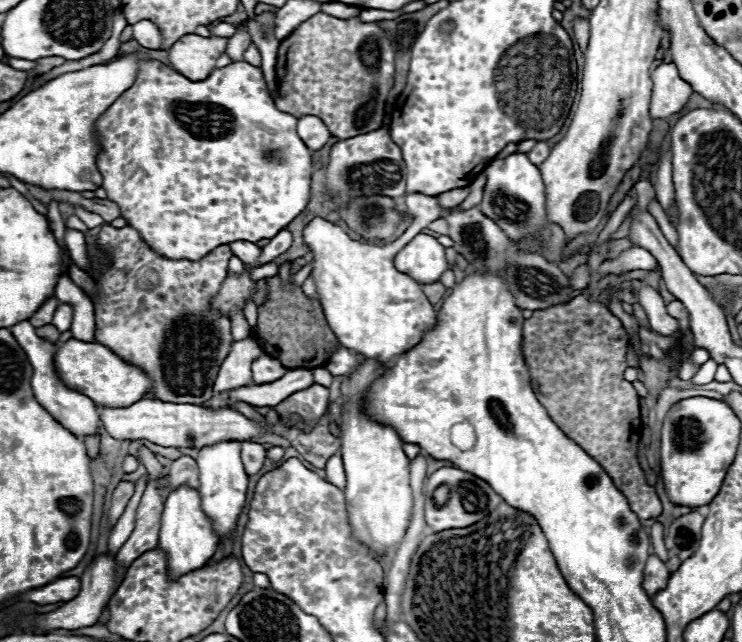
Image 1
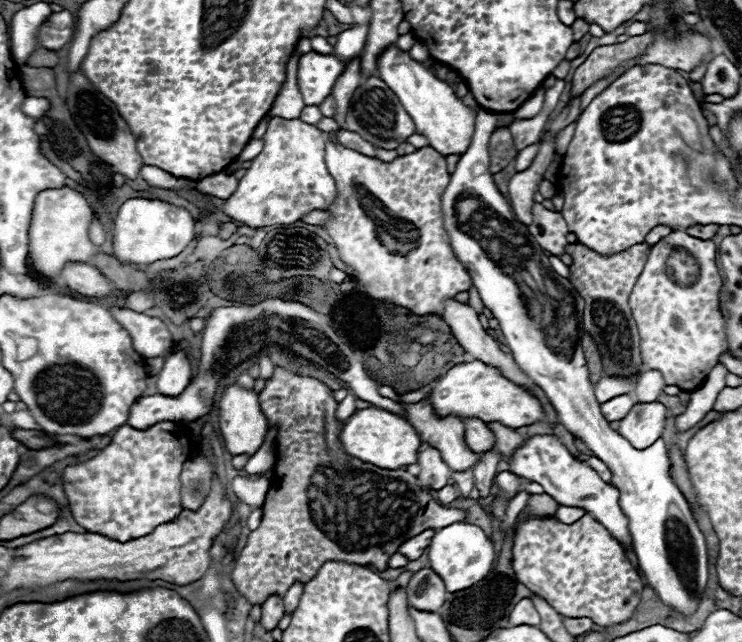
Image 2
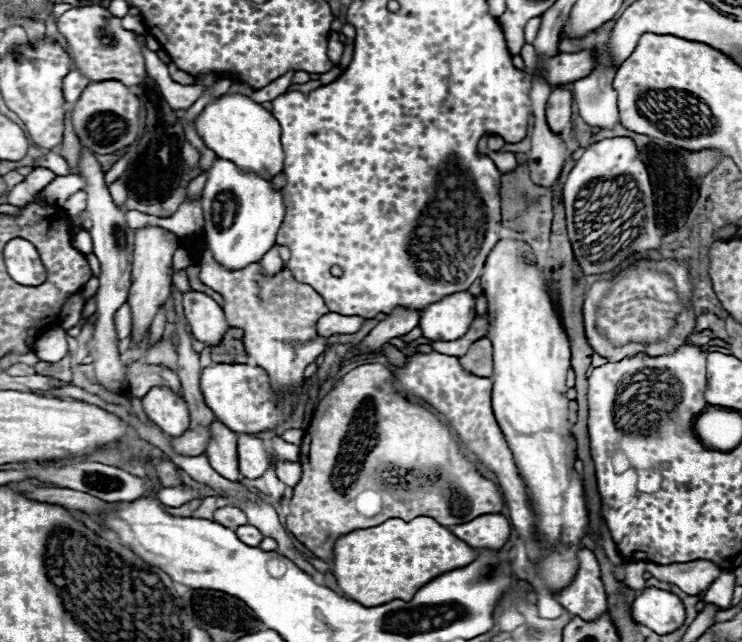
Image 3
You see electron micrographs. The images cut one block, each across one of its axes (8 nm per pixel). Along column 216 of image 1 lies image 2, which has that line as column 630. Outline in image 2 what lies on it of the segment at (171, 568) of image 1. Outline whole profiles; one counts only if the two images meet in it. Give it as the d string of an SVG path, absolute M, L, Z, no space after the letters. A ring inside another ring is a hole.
M532 436L530 440L524 442L522 448L516 450L514 458L508 462L510 462L510 470L514 474L540 484L544 488L544 492L550 494L562 506L584 508L604 528L608 528L608 532L612 532L612 536L620 544L630 546L632 538L628 532L628 520L618 506L618 490L612 484L606 484L590 466L576 460L556 436Z

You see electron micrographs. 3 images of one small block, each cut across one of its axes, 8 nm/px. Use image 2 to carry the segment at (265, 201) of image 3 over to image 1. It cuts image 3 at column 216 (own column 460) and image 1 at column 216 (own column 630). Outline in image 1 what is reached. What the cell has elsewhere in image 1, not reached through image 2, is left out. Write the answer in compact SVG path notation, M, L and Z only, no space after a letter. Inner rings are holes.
M220 442L216 446L200 448L196 462L200 470L198 492L202 500L202 510L210 518L212 530L220 542L234 538L236 524L246 502L246 488L248 488L248 474L244 472L240 460L240 442Z

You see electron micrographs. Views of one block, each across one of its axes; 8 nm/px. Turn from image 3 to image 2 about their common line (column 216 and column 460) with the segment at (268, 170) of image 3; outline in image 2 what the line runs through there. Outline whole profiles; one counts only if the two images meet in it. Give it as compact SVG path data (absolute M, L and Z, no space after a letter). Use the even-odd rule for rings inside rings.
M388 46L380 60L378 60L378 76L392 88L392 92L398 96L404 110L412 116L416 124L416 134L426 136L428 146L432 146L442 156L450 154L464 154L472 142L474 136L474 124L476 124L476 112L454 94L454 90L438 80L428 68L418 64L410 58L408 52L398 50L396 46Z

